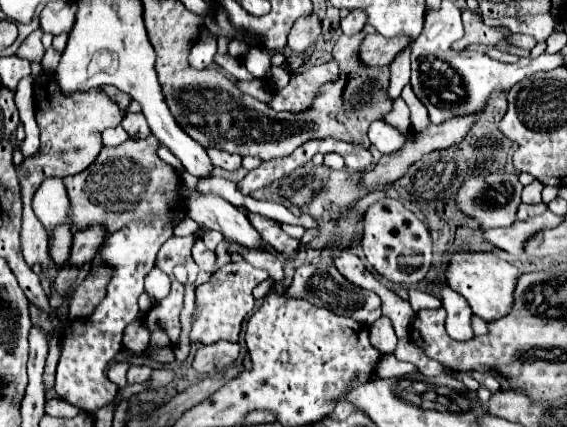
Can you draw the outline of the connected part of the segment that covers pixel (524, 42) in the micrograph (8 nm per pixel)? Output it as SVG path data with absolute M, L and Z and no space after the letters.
M507 34L507 38L511 38L511 44L523 48L523 50L531 50L537 44L536 40L525 34Z

